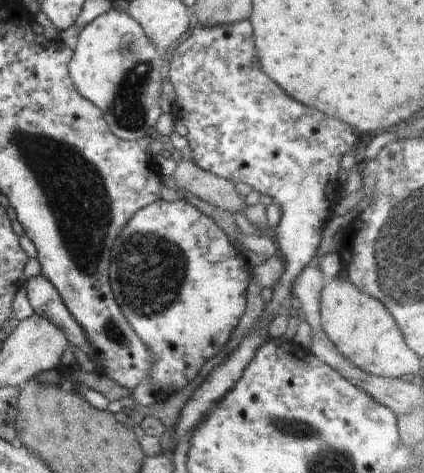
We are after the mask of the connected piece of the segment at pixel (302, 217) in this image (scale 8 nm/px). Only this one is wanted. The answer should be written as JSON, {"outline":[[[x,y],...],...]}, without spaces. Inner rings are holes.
{"outline":[[[250,18],[235,23],[202,26],[197,24],[191,31],[191,37],[185,43],[179,43],[172,53],[168,79],[175,89],[175,101],[171,111],[177,122],[182,123],[189,131],[186,138],[190,153],[201,169],[230,181],[233,185],[247,183],[255,191],[271,196],[273,203],[281,208],[281,219],[273,229],[274,240],[285,257],[285,269],[275,281],[271,301],[265,303],[265,309],[255,322],[252,330],[240,341],[234,352],[231,352],[222,363],[217,364],[205,381],[195,388],[191,398],[185,403],[179,421],[171,435],[171,445],[176,448],[185,435],[201,422],[218,401],[241,379],[245,368],[255,357],[256,351],[263,344],[264,336],[271,321],[286,311],[295,302],[292,289],[296,279],[311,263],[318,252],[324,225],[334,218],[334,208],[338,203],[340,189],[343,187],[337,180],[340,159],[355,143],[360,141],[353,132],[353,127],[335,119],[322,111],[307,107],[289,97],[261,68],[254,46],[254,29]]]}

